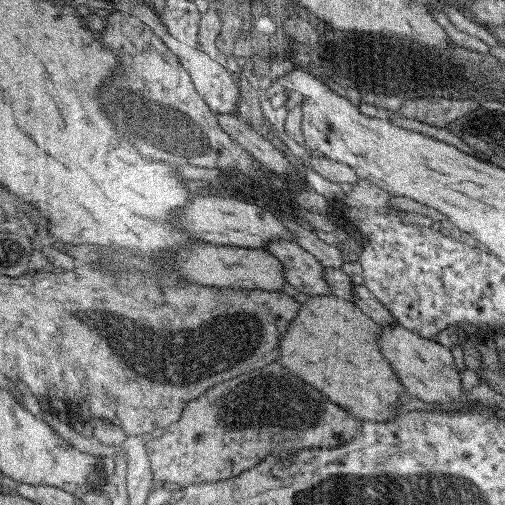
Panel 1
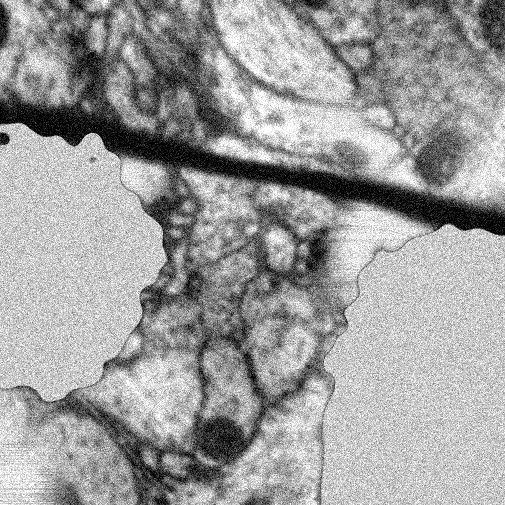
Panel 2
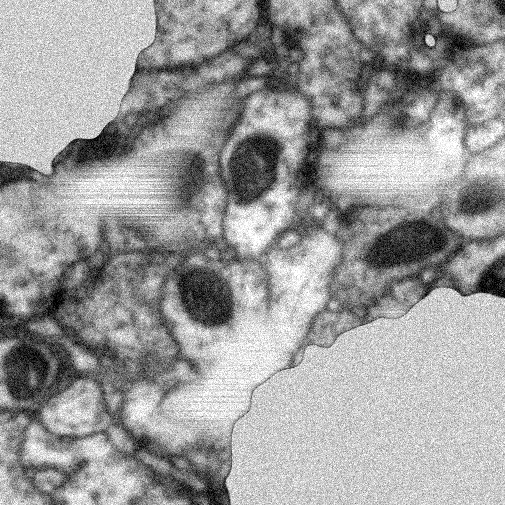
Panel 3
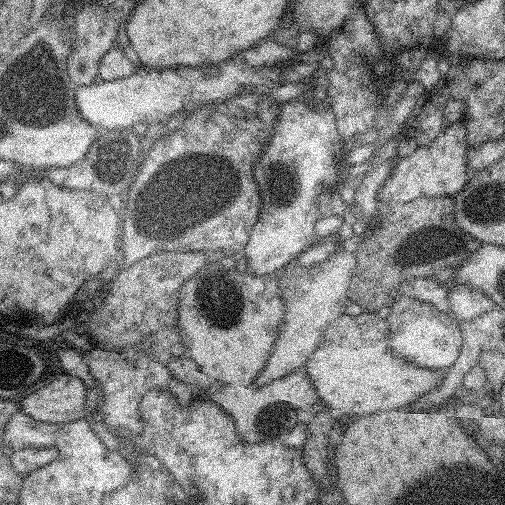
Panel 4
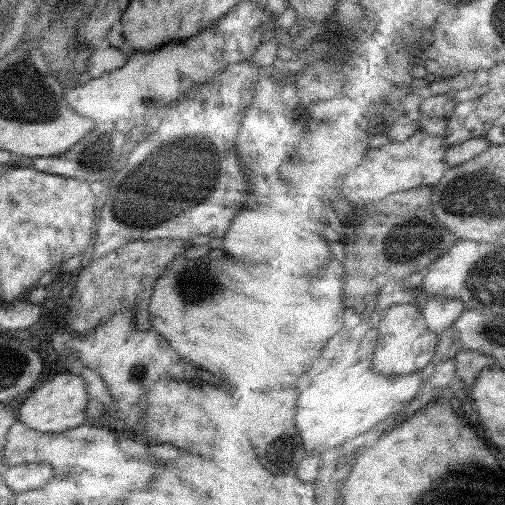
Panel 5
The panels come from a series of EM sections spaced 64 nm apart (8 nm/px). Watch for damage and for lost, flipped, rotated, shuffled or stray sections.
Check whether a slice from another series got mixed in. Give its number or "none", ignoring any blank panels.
1

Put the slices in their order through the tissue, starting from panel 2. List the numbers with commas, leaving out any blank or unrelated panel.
2, 5, 4, 3

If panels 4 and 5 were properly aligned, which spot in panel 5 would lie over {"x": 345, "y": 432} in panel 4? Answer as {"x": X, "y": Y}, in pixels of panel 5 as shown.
{"x": 350, "y": 464}

